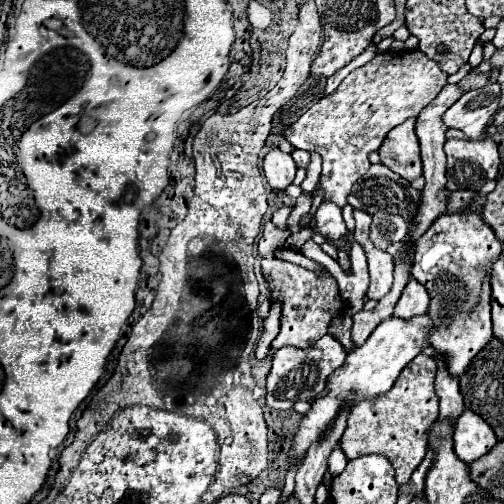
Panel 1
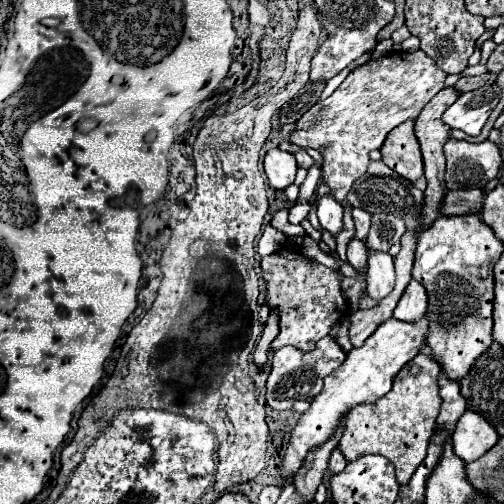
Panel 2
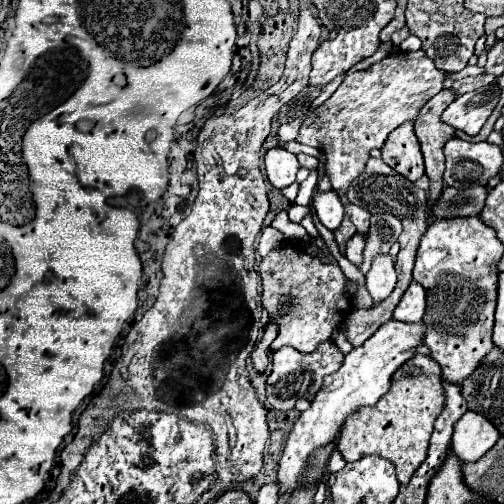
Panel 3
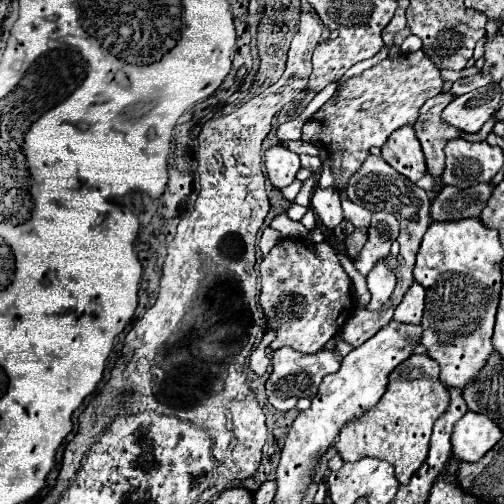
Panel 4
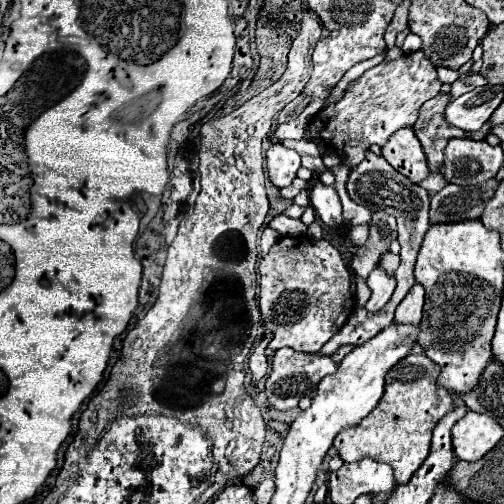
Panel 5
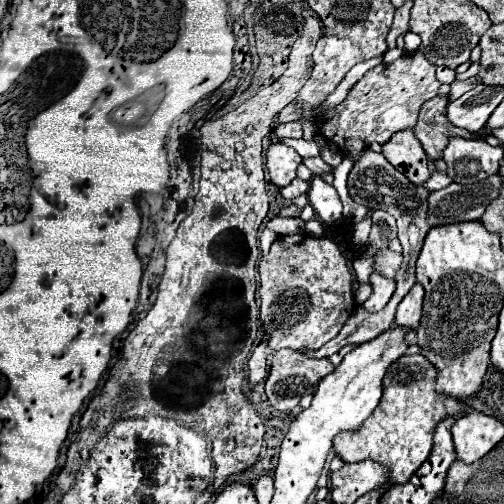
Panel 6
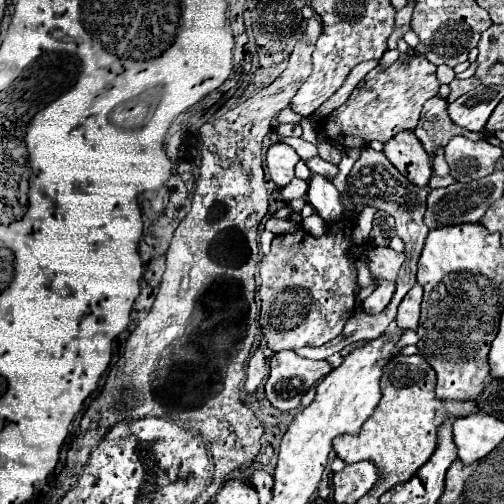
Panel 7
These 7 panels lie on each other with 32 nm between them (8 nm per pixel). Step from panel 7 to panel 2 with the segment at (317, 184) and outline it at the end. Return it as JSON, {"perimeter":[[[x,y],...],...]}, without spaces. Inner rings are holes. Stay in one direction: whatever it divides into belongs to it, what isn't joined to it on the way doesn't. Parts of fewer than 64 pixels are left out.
{"perimeter":[[[322,196],[318,200],[318,222],[320,222],[322,230],[330,232],[334,238],[344,230],[342,212],[344,212],[344,208],[332,196]]]}

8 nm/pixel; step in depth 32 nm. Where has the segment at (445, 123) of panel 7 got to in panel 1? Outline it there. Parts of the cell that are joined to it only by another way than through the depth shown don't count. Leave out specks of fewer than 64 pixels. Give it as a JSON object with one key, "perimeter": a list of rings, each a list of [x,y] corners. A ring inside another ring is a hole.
{"perimeter":[[[446,84],[440,94],[420,112],[418,120],[416,120],[416,136],[420,140],[420,148],[422,148],[422,176],[426,180],[424,188],[420,190],[420,208],[416,212],[416,216],[412,218],[410,224],[410,232],[408,232],[408,242],[410,242],[410,252],[416,246],[416,240],[430,228],[430,224],[446,212],[446,202],[448,202],[448,190],[446,190],[446,154],[442,150],[444,142],[446,142],[446,124],[442,122],[442,114],[462,96],[462,88],[458,84]]]}

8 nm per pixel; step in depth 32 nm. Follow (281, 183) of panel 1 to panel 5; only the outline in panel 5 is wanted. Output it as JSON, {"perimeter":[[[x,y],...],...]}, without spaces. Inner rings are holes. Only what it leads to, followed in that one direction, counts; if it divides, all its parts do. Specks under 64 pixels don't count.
{"perimeter":[[[274,144],[266,150],[266,168],[270,182],[276,188],[290,186],[300,168],[300,156],[294,150],[284,148],[282,144]]]}

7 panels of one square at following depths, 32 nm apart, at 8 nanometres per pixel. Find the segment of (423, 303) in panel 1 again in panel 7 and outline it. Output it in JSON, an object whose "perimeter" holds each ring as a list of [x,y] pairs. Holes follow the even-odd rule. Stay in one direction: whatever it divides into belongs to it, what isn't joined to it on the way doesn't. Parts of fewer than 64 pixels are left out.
{"perimeter":[[[416,284],[400,302],[396,324],[402,330],[416,330],[418,318],[420,318],[420,304],[422,304],[422,288]]]}

